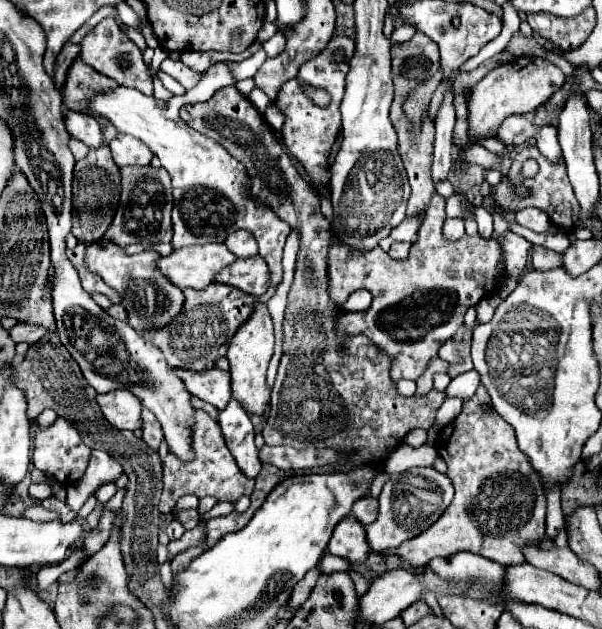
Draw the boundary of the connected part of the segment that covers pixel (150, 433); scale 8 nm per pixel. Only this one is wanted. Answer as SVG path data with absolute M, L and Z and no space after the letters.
M143 409L143 441L147 443L149 449L159 451L159 445L163 441L163 431L161 425L157 423L155 415L149 409Z

